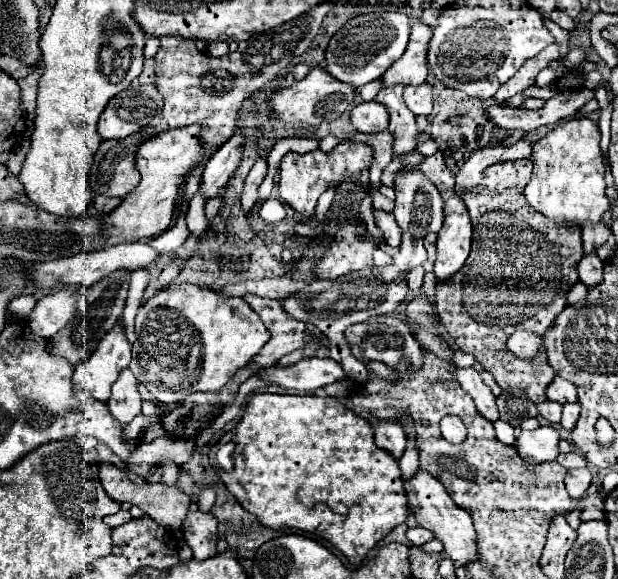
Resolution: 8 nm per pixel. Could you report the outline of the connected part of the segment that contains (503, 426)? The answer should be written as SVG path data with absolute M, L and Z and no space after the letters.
M496 420L494 422L496 428L496 438L504 444L513 445L515 442L514 427L504 422L503 420Z

